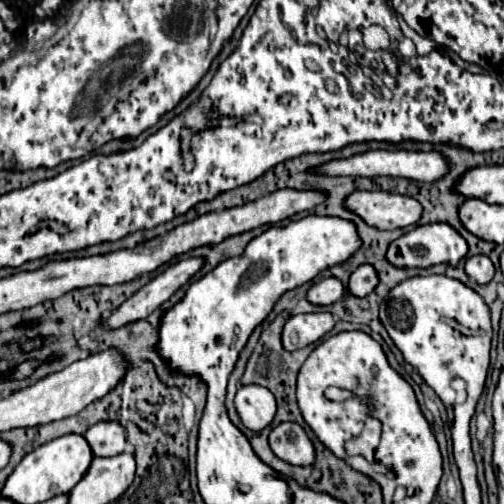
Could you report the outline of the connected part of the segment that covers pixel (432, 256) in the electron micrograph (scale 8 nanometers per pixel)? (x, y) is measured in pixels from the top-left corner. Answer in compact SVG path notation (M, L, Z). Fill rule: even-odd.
M435 222L435 224L427 224L427 226L417 226L415 230L397 238L387 250L387 260L399 268L429 268L429 266L441 264L441 262L457 264L461 258L467 256L467 252L469 252L469 246L467 246L465 238L453 226Z

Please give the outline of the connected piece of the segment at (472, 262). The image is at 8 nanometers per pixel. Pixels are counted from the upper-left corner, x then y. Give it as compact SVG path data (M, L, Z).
M471 256L467 258L465 272L469 278L475 278L477 284L489 284L495 274L495 266L487 256Z

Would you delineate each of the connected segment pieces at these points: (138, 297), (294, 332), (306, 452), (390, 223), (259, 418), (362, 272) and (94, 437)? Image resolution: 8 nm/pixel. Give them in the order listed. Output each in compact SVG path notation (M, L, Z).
M201 256L185 258L171 264L165 272L161 272L139 292L135 292L129 300L125 300L121 308L115 310L115 316L107 320L107 324L111 324L111 328L119 328L123 324L147 318L155 308L167 302L183 284L187 284L203 268L203 264L205 264L205 258Z
M329 312L291 316L283 328L283 348L285 350L305 348L307 344L321 340L333 326L335 320Z
M281 422L269 434L269 446L273 454L295 466L311 466L315 450L305 430L295 422Z
M357 190L345 200L345 206L357 212L367 224L379 230L395 230L417 224L423 212L423 206L415 198L381 190L379 192Z
M257 384L241 386L235 396L235 408L249 430L263 430L273 422L275 396Z
M361 264L349 278L349 290L353 296L363 298L375 290L377 282L379 282L379 278L377 278L375 268L371 264Z
M99 422L85 432L95 456L117 456L127 450L125 428L119 422Z

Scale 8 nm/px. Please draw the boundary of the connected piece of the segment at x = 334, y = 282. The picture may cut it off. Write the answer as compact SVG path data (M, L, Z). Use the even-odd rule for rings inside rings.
M323 278L319 282L315 282L311 288L309 288L309 294L307 294L307 300L311 304L317 304L317 306L329 306L333 302L337 302L339 298L343 298L345 294L345 288L343 288L343 282L339 278Z

